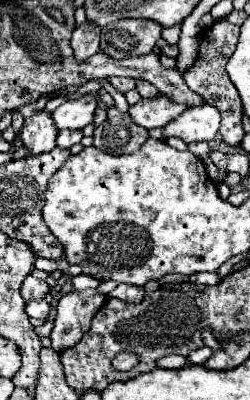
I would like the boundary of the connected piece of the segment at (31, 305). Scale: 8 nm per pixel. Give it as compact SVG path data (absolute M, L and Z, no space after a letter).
M38 298L38 300L32 300L26 304L26 314L30 318L36 318L36 320L48 320L50 316L50 304L46 298Z

